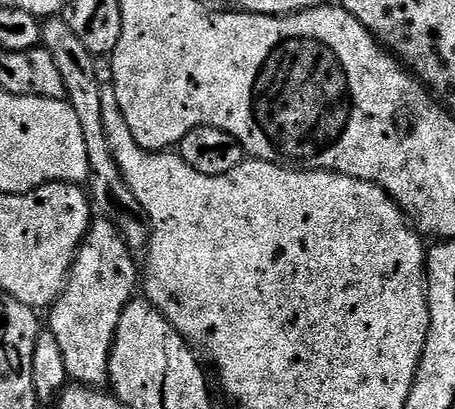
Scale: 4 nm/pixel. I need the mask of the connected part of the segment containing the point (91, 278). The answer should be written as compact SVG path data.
M93 219L76 252L68 285L47 313L48 320L46 316L47 327L54 338L58 338L58 347L62 349L69 381L86 384L89 388L100 388L109 383L108 363L118 322L122 318L122 310L126 310L138 292L136 260L122 234L108 219Z

